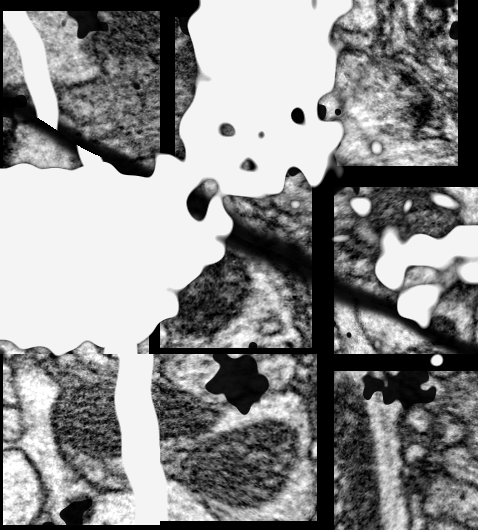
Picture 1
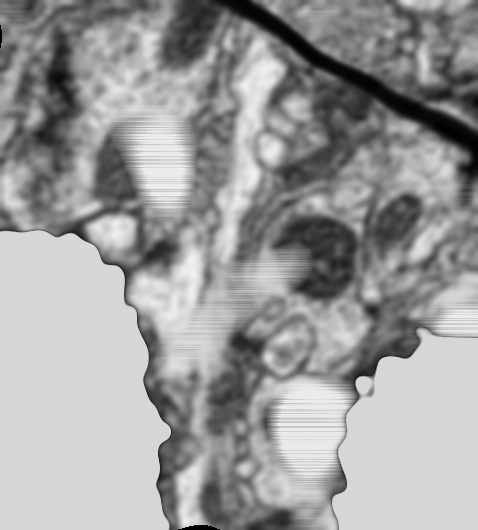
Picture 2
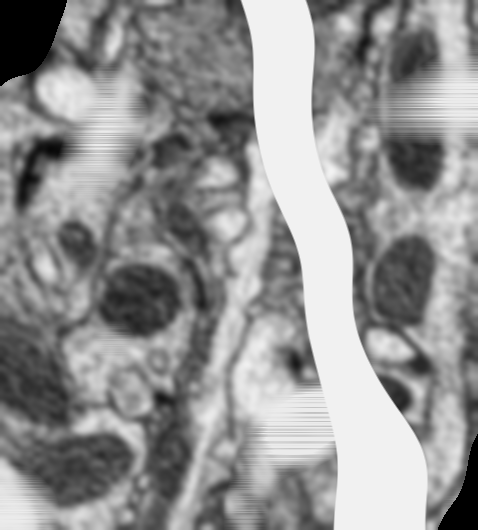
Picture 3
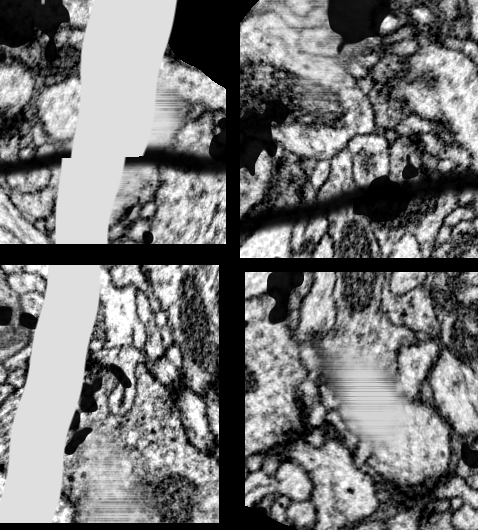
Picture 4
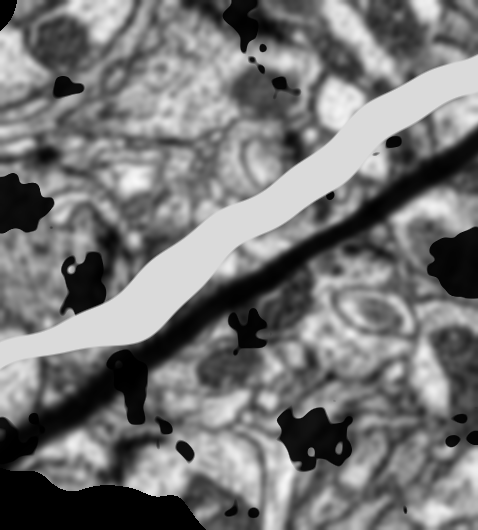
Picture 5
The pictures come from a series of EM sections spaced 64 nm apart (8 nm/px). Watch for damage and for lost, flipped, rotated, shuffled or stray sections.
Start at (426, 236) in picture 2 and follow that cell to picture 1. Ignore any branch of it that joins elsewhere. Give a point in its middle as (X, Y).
(86, 349)

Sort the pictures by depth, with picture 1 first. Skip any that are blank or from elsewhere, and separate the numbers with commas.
1, 3, 2, 4, 5

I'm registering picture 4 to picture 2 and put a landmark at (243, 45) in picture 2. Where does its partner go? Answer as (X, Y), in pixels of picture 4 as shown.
(149, 327)

